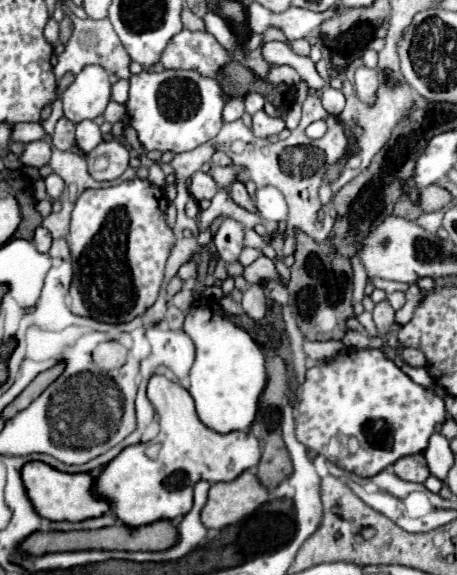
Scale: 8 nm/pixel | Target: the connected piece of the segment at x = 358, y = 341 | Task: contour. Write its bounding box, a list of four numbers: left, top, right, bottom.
[342,330,384,348]

